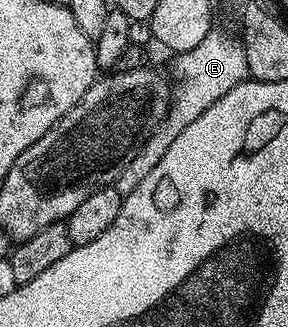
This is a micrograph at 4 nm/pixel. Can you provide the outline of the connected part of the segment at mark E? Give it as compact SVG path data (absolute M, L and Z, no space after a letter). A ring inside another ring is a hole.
M220 30L211 31L207 38L203 38L203 42L199 42L199 46L195 46L195 50L187 50L176 57L178 80L175 80L169 115L165 117L160 128L150 136L149 141L141 147L137 156L131 158L131 162L127 162L127 170L119 174L115 185L118 192L127 194L135 190L135 186L139 186L143 178L147 178L147 174L151 174L151 170L159 166L159 158L167 154L167 146L171 146L171 142L179 138L182 130L191 126L191 122L195 122L199 114L215 106L215 102L219 102L223 94L227 94L227 90L235 90L235 86L242 84L249 76L244 47L239 43L238 37L233 36L228 36Z

